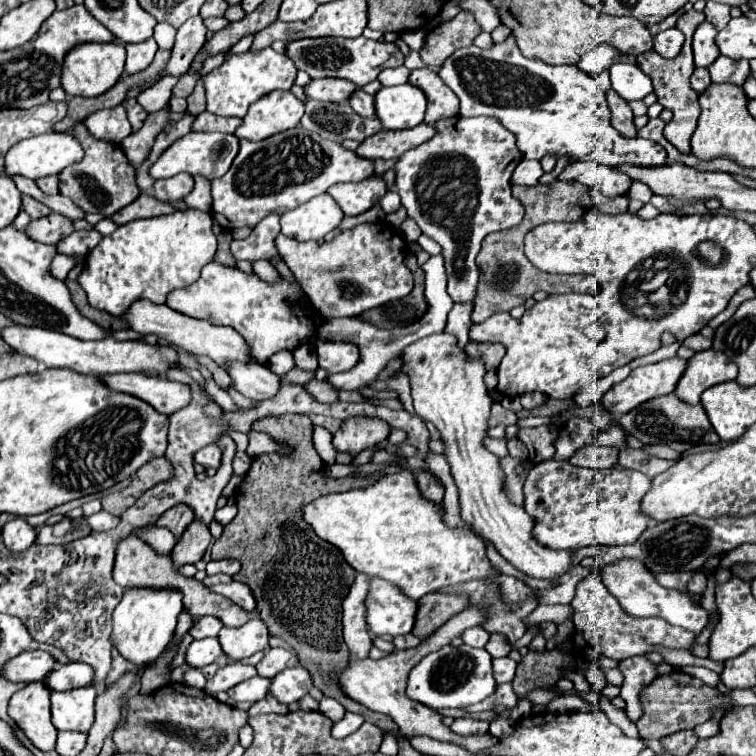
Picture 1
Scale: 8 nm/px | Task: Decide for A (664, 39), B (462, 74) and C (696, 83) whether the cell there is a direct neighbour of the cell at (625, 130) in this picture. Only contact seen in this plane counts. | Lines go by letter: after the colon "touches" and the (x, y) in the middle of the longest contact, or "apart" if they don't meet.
A: apart
B: touches (611, 123)
C: apart

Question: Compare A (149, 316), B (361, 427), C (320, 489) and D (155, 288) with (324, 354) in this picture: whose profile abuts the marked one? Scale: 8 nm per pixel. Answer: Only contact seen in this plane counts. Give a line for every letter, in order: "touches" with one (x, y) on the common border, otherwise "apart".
A: touches (213, 324)
B: apart
C: apart
D: touches (190, 284)

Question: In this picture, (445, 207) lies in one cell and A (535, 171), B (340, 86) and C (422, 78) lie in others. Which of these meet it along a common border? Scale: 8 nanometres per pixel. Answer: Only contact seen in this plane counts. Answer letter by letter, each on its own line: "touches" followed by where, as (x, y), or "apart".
A: touches (514, 170)
B: apart
C: touches (446, 118)

